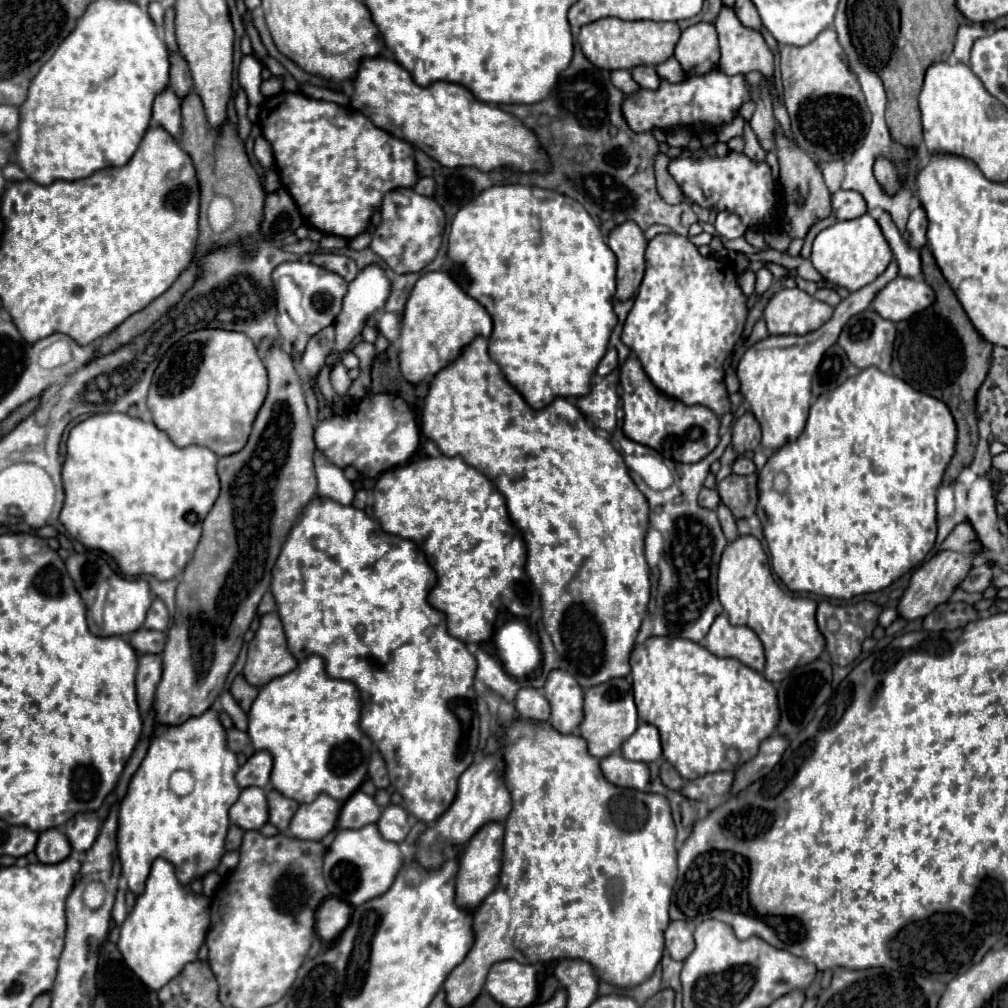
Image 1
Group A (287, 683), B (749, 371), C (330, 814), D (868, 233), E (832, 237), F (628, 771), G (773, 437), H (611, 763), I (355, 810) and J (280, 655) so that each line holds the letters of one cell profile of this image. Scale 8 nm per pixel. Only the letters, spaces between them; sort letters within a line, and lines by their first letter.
A
B G
C
D E
F H
I
J

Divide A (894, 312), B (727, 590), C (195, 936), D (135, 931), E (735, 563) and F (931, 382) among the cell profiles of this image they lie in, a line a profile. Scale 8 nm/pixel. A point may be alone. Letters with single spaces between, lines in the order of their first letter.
A
B E
C D
F

